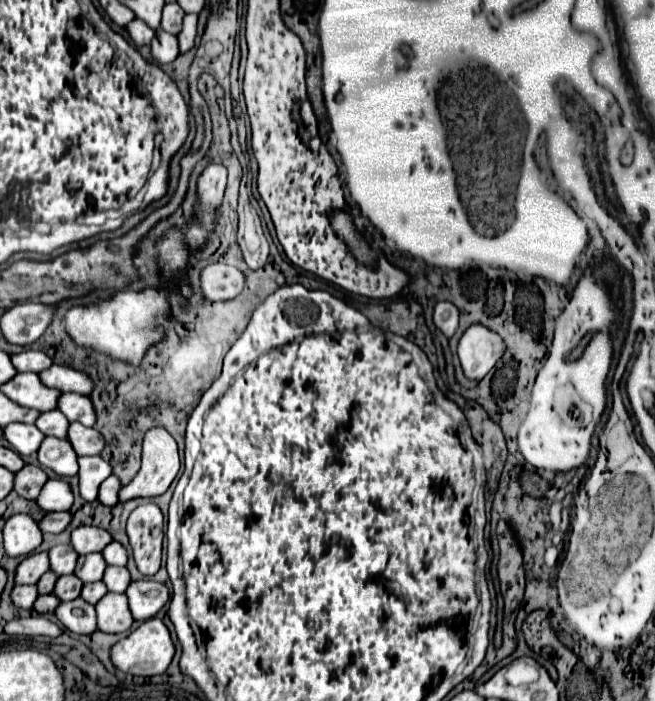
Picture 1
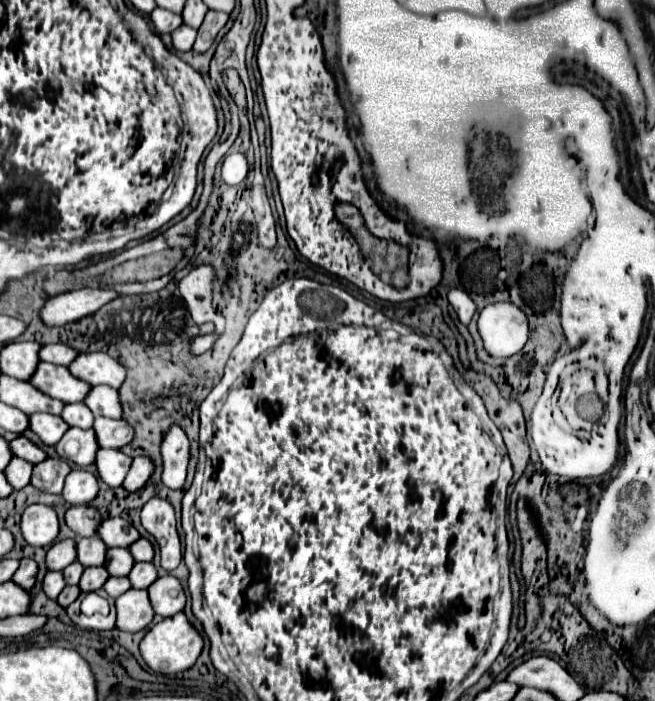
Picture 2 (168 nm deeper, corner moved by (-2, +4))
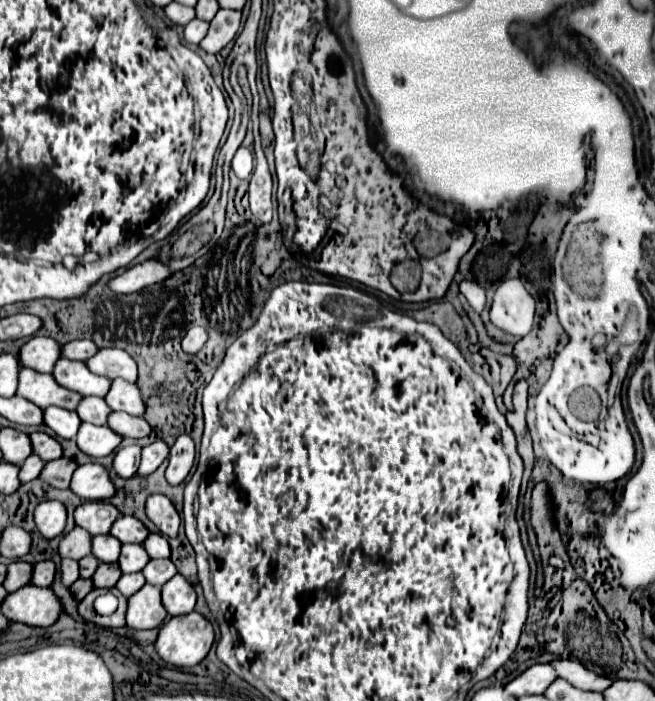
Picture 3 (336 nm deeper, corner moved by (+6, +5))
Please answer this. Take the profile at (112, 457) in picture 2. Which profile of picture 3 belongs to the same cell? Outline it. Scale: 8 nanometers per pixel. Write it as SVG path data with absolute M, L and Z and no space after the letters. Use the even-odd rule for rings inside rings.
M140 445L120 447L116 451L116 457L114 457L114 471L124 479L134 477L138 473L138 467L140 467L140 455L142 455Z

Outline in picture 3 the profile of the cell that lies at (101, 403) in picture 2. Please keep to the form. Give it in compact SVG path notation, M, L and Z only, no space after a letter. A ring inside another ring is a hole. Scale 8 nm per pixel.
M120 377L114 379L112 389L106 395L106 401L114 411L126 411L132 415L144 415L146 411L146 401L140 393L140 387Z

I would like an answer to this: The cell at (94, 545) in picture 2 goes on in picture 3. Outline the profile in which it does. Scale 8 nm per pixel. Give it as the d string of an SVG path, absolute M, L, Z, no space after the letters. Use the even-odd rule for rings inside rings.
M96 535L92 539L92 553L102 563L114 563L114 561L118 561L120 549L122 549L122 543L116 537L112 537L112 535Z

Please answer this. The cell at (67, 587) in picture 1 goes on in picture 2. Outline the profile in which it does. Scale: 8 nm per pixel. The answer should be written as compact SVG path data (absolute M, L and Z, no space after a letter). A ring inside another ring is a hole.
M98 566L98 568L86 568L80 576L80 582L78 582L78 588L88 594L88 592L96 592L102 588L102 584L108 580L108 572Z

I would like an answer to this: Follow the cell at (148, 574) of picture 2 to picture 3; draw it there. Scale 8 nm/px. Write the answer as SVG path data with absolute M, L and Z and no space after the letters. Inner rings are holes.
M152 559L146 567L144 567L144 577L146 577L146 583L152 583L152 585L164 585L166 581L170 581L178 569L176 565L170 561L170 559Z

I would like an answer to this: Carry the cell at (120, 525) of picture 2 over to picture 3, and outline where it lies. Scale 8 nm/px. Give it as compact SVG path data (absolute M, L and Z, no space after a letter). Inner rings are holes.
M124 515L120 517L120 521L116 521L116 525L112 525L110 533L122 543L144 543L150 535L150 529L140 519Z

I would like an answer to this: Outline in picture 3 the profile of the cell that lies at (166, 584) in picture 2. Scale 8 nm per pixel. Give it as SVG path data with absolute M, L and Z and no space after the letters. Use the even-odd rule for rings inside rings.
M176 575L176 577L172 577L172 581L168 581L162 587L162 601L164 601L164 607L168 609L170 617L186 615L186 613L194 611L196 591L182 575Z

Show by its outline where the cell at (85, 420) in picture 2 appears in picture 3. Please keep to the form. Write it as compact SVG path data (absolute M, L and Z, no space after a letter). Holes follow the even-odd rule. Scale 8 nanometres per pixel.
M84 397L84 401L78 405L76 411L80 413L80 419L94 423L94 425L106 425L108 415L112 413L104 397Z

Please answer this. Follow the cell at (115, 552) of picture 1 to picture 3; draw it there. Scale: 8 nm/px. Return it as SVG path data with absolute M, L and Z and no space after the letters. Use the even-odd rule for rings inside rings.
M152 533L152 537L148 537L148 541L144 541L144 547L148 549L152 559L160 559L160 557L170 557L170 543L168 537L160 535L160 533Z

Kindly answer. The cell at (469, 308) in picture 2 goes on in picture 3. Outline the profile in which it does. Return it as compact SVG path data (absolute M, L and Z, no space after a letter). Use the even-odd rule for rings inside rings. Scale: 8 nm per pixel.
M466 279L466 281L460 283L460 293L470 301L470 305L476 311L482 311L486 307L486 289L480 283Z

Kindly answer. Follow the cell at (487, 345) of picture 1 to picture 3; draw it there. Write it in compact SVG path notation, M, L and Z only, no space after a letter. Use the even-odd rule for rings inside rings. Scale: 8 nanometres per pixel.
M506 279L498 287L490 311L490 319L496 327L520 339L530 333L534 313L536 297L526 289L522 279Z

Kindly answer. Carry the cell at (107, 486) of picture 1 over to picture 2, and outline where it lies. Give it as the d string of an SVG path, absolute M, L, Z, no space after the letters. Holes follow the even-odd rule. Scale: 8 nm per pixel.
M136 458L130 466L124 482L122 482L122 488L128 490L128 492L140 490L146 484L146 480L150 478L152 470L154 470L154 464L152 464L150 458Z

